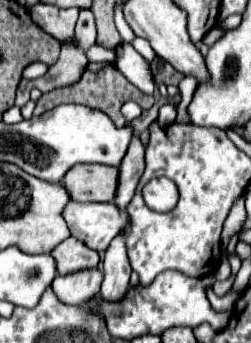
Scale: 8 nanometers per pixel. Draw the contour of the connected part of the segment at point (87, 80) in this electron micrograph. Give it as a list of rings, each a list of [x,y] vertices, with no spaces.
[[[94,64],[96,68],[86,68],[86,72],[82,74],[82,80],[78,80],[76,84],[72,84],[70,88],[60,88],[60,90],[54,90],[50,94],[42,94],[36,108],[34,108],[34,116],[40,116],[60,104],[84,104],[84,106],[90,106],[90,108],[96,108],[96,110],[102,110],[104,114],[108,114],[112,118],[112,122],[118,126],[118,128],[124,128],[126,126],[126,120],[124,116],[120,114],[120,106],[128,100],[134,100],[136,104],[142,106],[142,110],[148,110],[152,108],[154,104],[154,96],[150,94],[144,94],[140,92],[134,84],[130,84],[112,64]]]

